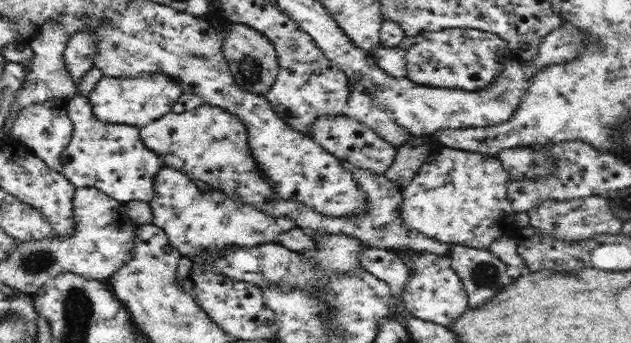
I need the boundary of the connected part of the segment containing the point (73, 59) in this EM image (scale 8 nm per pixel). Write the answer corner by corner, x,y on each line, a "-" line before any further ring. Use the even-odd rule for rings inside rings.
74,32
62,52
64,65
68,69
68,75
74,79
76,86
81,82
82,77
95,66
94,55
97,46
95,36
91,32

